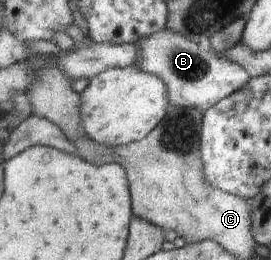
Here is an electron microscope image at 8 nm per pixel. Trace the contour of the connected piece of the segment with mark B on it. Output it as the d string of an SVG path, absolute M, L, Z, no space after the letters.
M167 26L139 39L135 46L138 55L134 65L164 81L171 107L194 108L204 113L221 99L240 91L251 78L242 65L220 57L207 45L198 45Z

